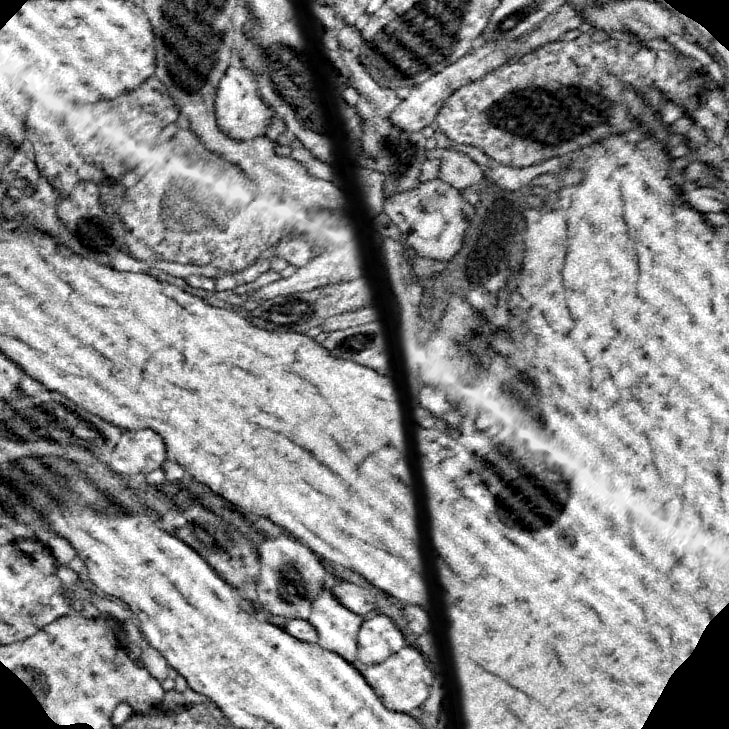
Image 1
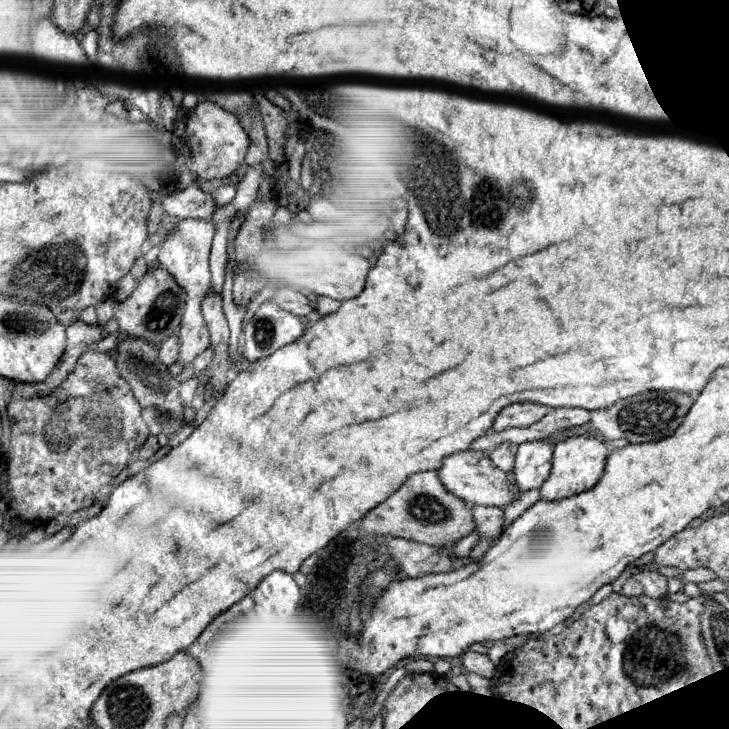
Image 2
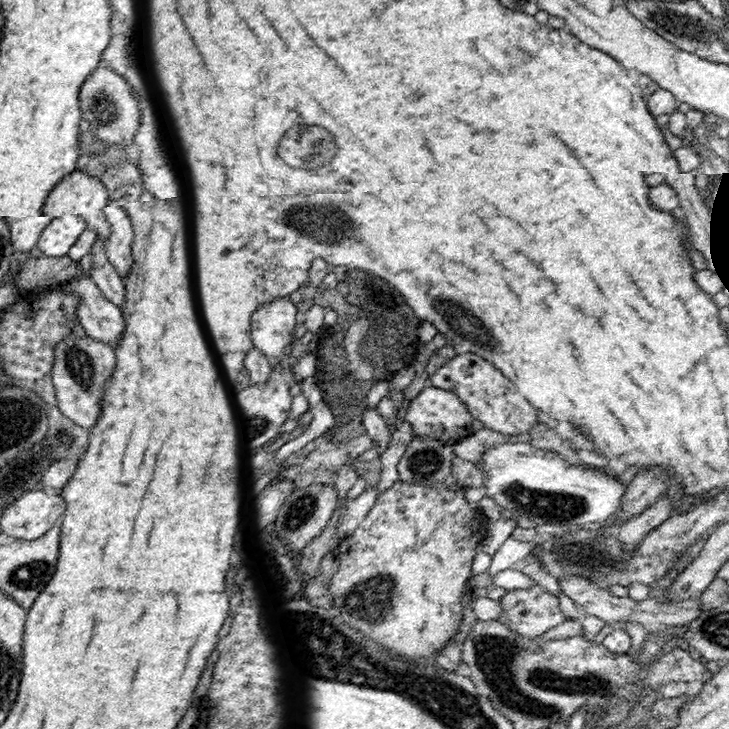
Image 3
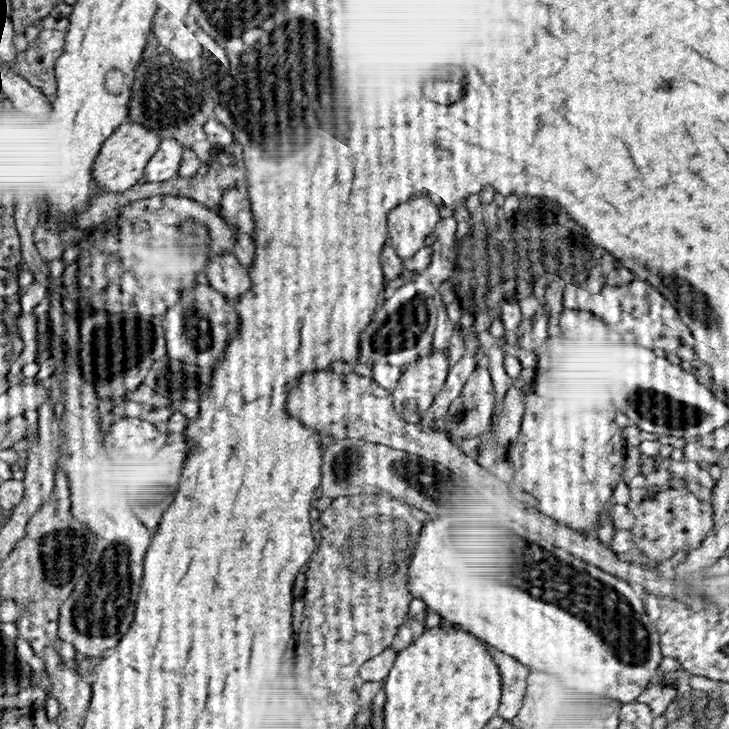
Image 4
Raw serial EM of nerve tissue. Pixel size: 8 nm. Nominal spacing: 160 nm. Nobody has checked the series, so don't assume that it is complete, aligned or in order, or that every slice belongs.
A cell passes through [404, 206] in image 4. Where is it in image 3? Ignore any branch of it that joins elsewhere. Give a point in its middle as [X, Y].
[272, 324]

